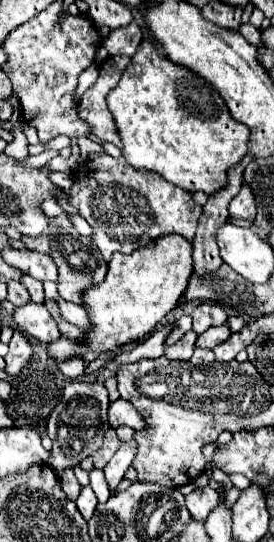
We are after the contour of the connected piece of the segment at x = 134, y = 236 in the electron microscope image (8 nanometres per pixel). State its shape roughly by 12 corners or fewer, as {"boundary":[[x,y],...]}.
{"boundary":[[109,155],[71,175],[69,203],[113,253],[193,241],[189,191]]}

